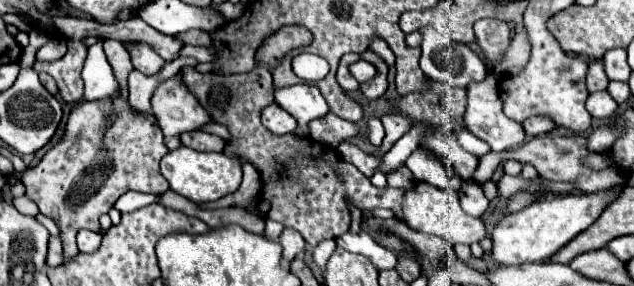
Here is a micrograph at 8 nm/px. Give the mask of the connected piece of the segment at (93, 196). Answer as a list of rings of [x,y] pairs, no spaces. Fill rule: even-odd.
[[[105,39],[103,49],[119,83],[119,91],[107,99],[75,103],[63,141],[53,147],[37,167],[25,169],[23,173],[27,197],[41,207],[43,215],[55,219],[61,229],[65,261],[79,253],[75,245],[77,231],[99,231],[99,215],[109,213],[123,193],[169,191],[167,179],[159,173],[159,161],[169,153],[163,143],[163,133],[151,113],[135,113],[127,101],[127,77],[133,71],[127,51],[115,39]]]

